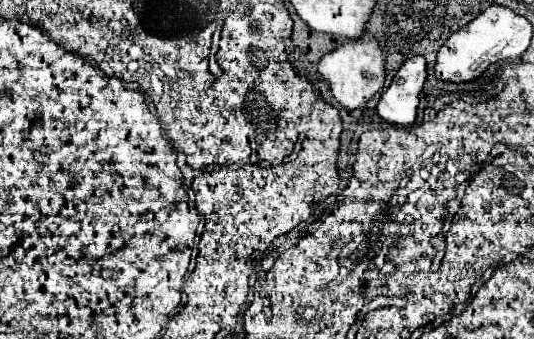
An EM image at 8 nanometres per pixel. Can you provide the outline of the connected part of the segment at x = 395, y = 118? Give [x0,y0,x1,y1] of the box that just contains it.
[376,56,426,126]

